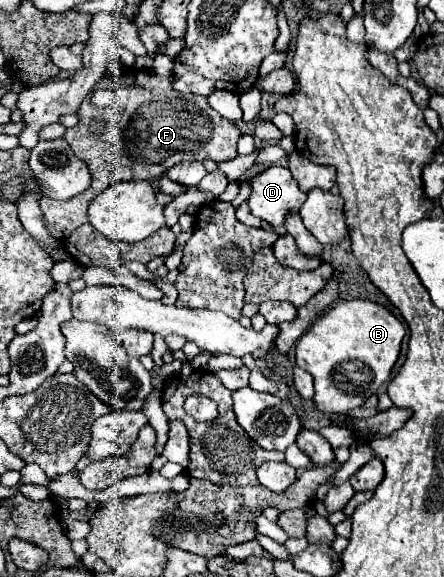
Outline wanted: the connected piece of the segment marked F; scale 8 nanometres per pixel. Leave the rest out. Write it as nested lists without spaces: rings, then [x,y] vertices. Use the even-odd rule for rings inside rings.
[[[130,69],[130,73],[110,75],[106,81],[100,79],[94,85],[96,89],[116,87],[114,103],[106,109],[98,109],[90,103],[90,95],[82,101],[78,109],[78,125],[66,129],[64,139],[68,141],[70,149],[80,157],[92,175],[92,185],[68,199],[56,201],[50,197],[42,197],[42,211],[48,233],[56,239],[68,239],[72,231],[80,225],[88,223],[88,205],[90,201],[102,193],[108,185],[132,179],[148,179],[154,181],[164,175],[172,165],[180,161],[206,161],[212,159],[216,163],[230,161],[236,157],[236,143],[240,139],[240,129],[230,123],[228,119],[220,117],[200,95],[182,95],[170,87],[170,77],[162,77],[152,69]],[[100,119],[108,121],[112,127],[106,133],[96,135],[90,133],[90,121]]]

